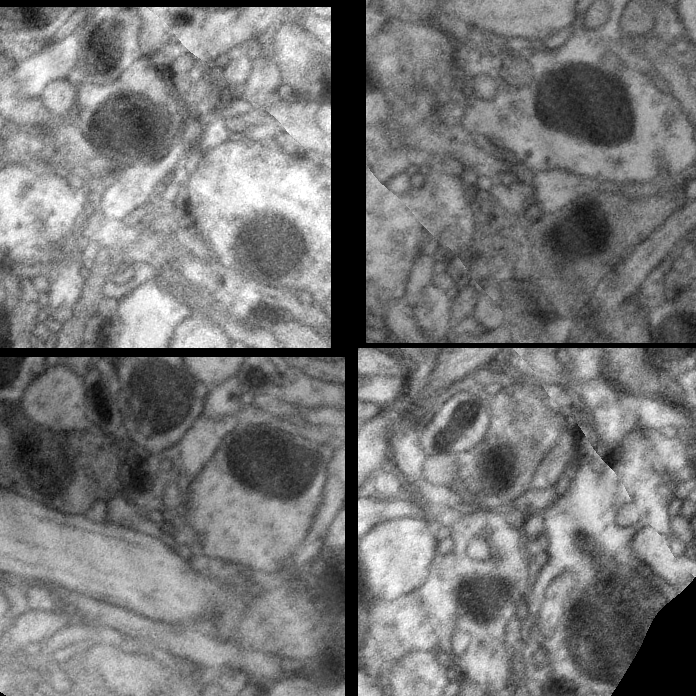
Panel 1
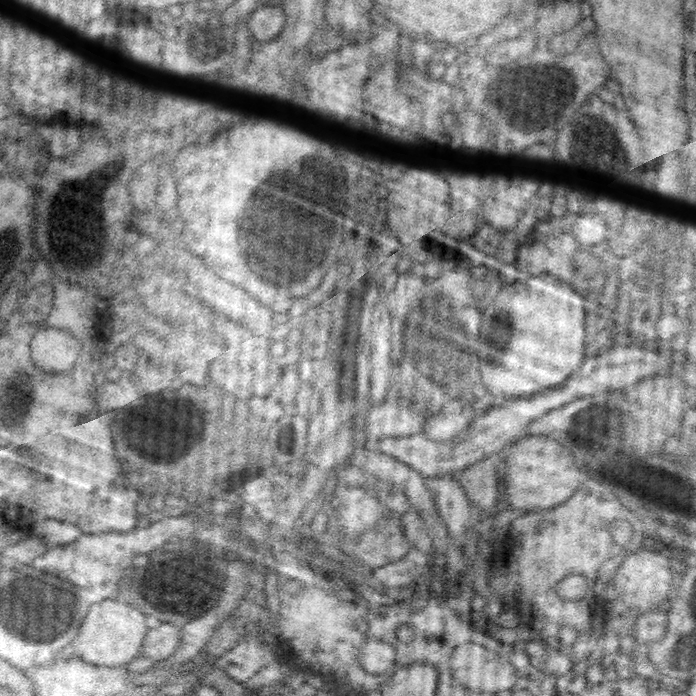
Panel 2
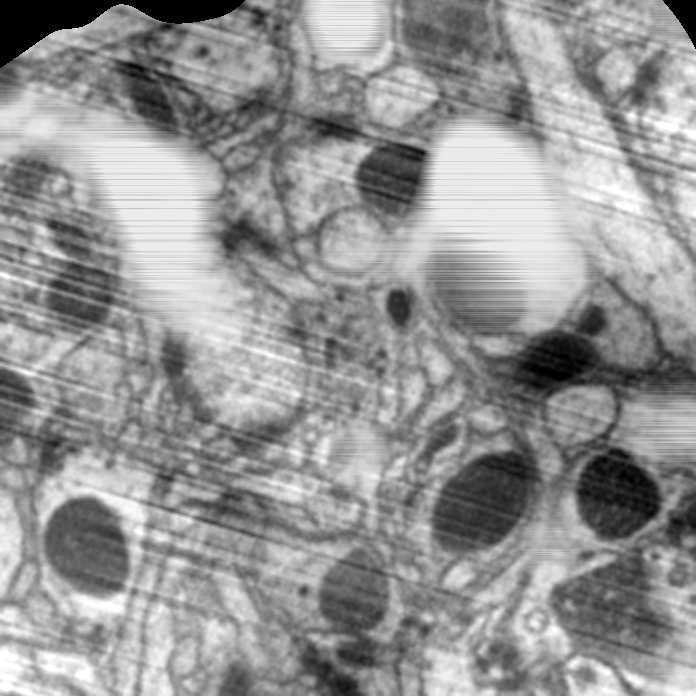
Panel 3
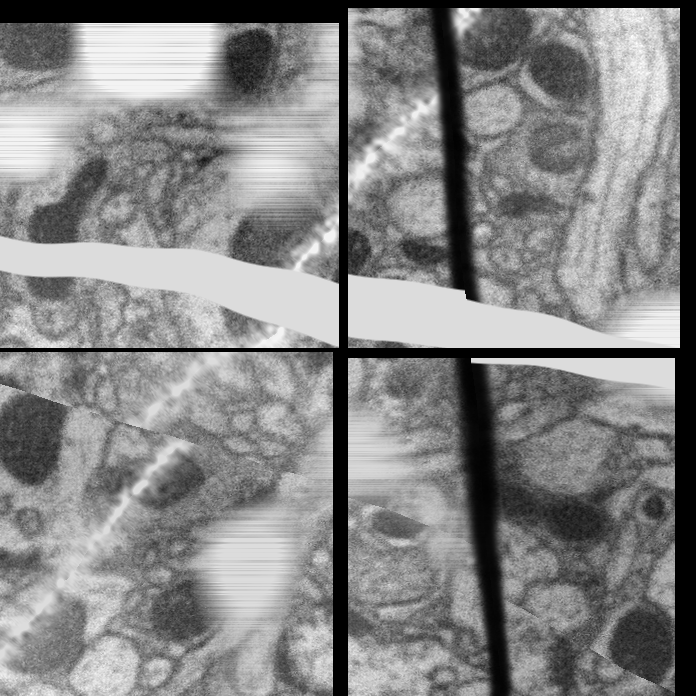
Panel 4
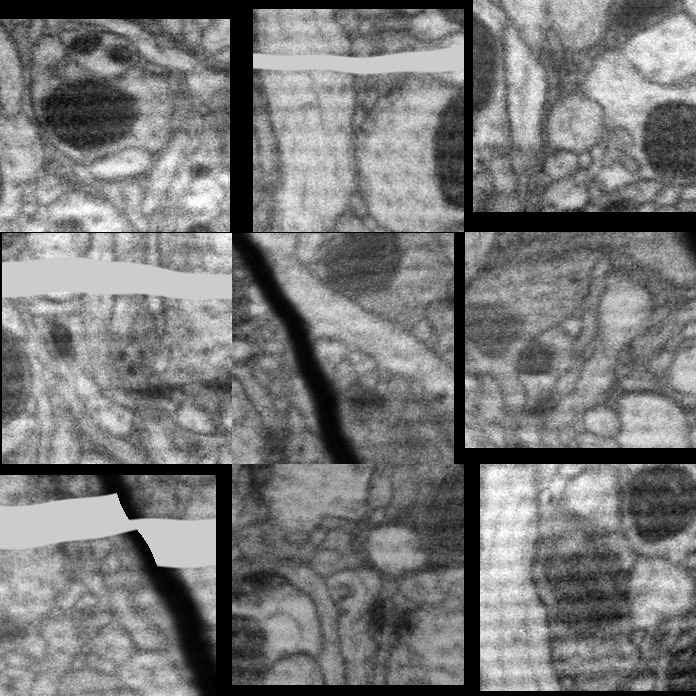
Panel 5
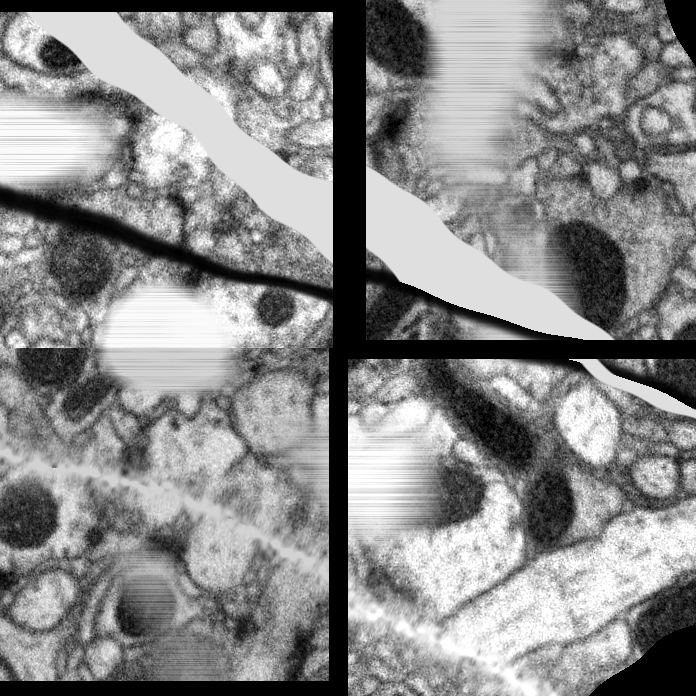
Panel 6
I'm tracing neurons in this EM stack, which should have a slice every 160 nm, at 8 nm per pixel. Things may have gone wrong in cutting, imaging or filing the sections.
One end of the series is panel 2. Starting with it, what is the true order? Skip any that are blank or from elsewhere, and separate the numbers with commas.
2, 4, 1, 5, 3, 6

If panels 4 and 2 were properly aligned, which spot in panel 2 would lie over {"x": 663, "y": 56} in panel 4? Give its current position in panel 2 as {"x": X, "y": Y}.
{"x": 691, "y": 120}

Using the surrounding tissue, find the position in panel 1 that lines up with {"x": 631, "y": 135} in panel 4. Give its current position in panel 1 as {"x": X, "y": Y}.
{"x": 0, "y": 535}

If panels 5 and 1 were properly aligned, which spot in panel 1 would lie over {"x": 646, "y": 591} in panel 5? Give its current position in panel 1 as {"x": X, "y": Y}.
{"x": 59, "y": 407}

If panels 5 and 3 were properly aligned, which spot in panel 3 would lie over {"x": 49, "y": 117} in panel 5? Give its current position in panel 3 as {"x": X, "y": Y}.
{"x": 518, "y": 482}

